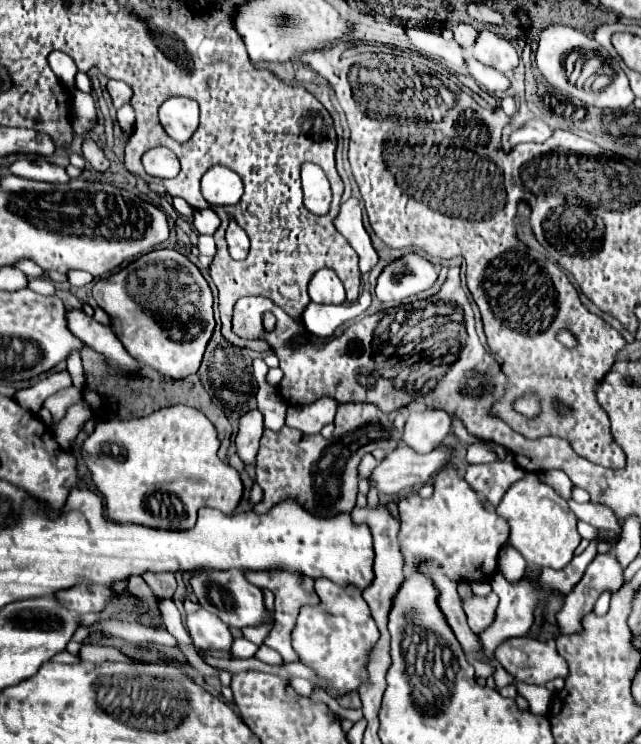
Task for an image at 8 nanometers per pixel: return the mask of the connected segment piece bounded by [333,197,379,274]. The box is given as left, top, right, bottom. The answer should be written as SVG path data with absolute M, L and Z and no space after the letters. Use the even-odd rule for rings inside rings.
M349 199L341 205L339 215L333 219L335 229L347 239L359 257L359 268L362 274L369 272L378 262L369 233L363 227L362 210L357 199Z

